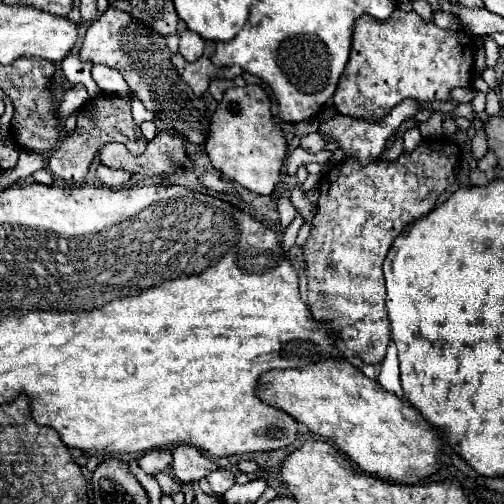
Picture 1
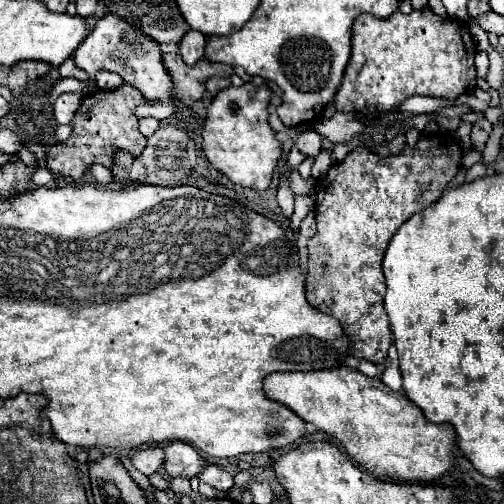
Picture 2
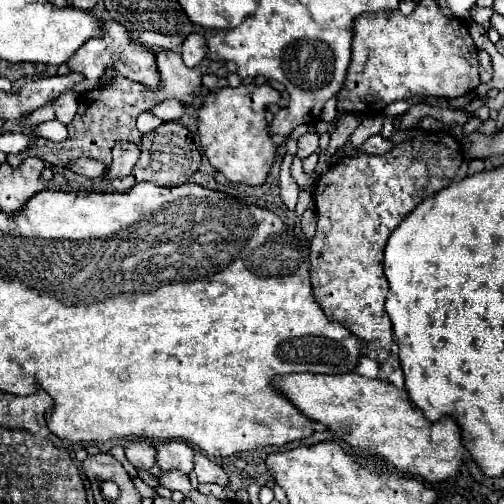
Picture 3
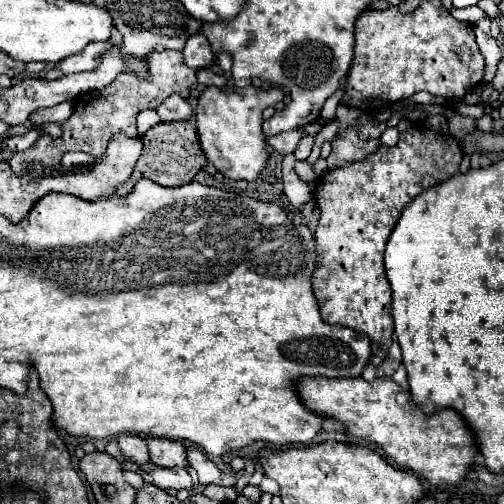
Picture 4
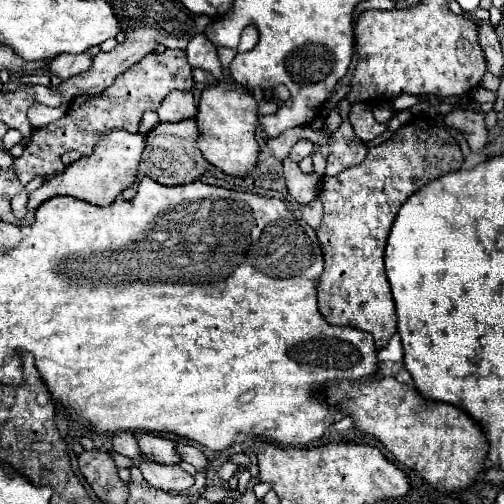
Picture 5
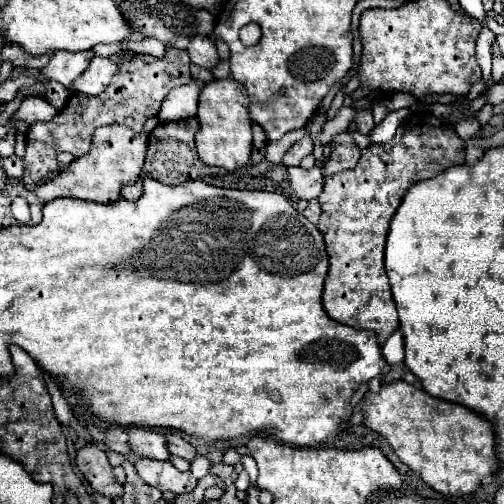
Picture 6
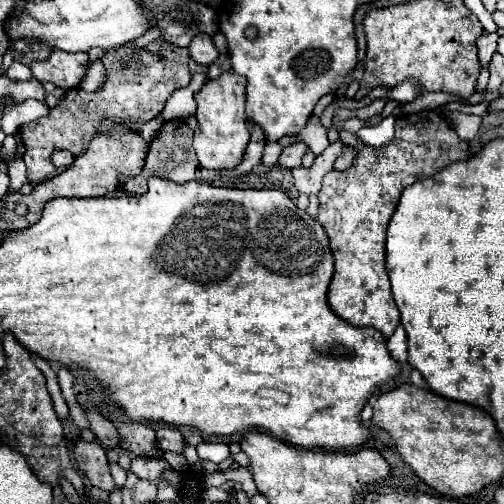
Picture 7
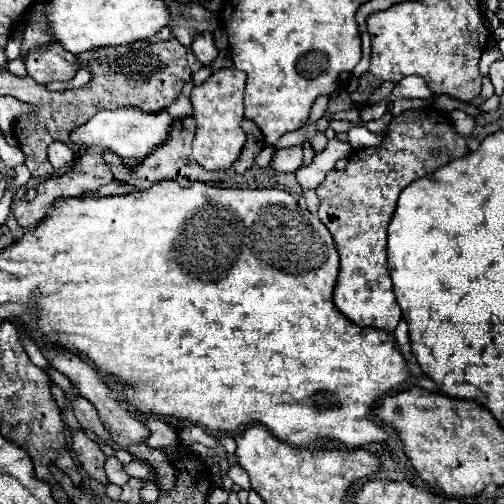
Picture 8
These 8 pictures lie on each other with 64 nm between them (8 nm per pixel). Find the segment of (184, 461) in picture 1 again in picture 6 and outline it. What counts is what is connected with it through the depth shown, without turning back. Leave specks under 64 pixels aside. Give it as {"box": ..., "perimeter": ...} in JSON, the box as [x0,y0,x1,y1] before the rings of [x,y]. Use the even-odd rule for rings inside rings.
{"box":[126,426,170,460],"perimeter":[[[130,426],[130,428],[126,428],[126,432],[130,436],[132,452],[138,458],[170,460],[170,452],[168,452],[164,434],[152,430],[152,428],[144,428],[144,426]]]}

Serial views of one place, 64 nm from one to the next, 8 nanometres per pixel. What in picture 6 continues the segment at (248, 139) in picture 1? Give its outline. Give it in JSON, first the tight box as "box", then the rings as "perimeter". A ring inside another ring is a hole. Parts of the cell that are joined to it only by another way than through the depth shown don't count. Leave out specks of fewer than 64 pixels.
{"box":[196,80,252,172],"perimeter":[[[214,80],[204,86],[198,102],[198,124],[196,148],[204,164],[226,168],[234,172],[248,164],[252,154],[252,118],[250,118],[250,100],[242,84],[234,80]]]}

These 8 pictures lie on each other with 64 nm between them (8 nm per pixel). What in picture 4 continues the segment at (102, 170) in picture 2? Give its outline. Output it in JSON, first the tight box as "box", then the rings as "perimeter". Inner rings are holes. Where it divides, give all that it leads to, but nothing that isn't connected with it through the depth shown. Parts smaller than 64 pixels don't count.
{"box":[61,152,96,170],"perimeter":[[[67,152],[61,160],[61,164],[68,170],[74,168],[82,168],[82,166],[89,166],[96,162],[96,158],[84,152]]]}

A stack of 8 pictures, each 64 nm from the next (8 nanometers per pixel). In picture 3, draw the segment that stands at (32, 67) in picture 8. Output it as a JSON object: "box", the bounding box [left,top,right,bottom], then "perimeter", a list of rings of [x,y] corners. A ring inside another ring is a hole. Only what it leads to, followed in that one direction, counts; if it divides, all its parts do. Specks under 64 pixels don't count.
{"box":[68,20,160,92],"perimeter":[[[106,20],[104,22],[104,36],[96,36],[92,40],[86,40],[86,44],[80,46],[80,52],[76,52],[76,56],[72,56],[72,60],[68,60],[68,66],[74,72],[80,72],[80,74],[86,76],[88,84],[84,86],[84,92],[98,86],[98,80],[104,74],[104,68],[112,68],[118,74],[126,76],[128,80],[144,84],[148,90],[154,90],[160,84],[160,74],[156,72],[156,54],[154,54],[154,50],[132,42],[130,32],[116,20]]]}

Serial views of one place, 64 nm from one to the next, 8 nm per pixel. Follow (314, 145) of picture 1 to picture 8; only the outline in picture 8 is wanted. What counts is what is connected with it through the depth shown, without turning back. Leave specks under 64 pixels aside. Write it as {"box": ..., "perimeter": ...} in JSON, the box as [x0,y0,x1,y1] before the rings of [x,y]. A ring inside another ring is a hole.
{"box":[270,146,302,172],"perimeter":[[[302,146],[276,150],[270,168],[276,172],[296,172],[302,166]]]}

